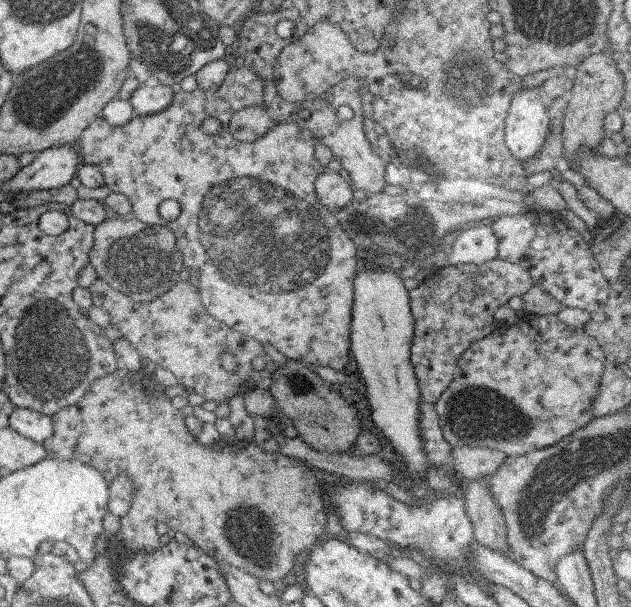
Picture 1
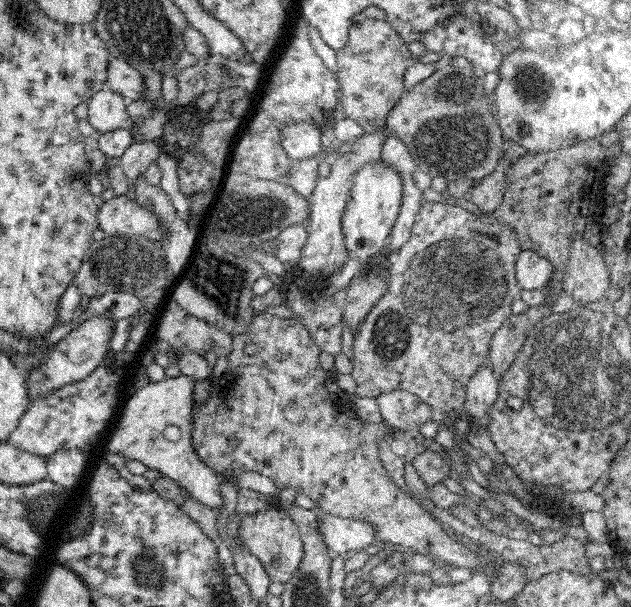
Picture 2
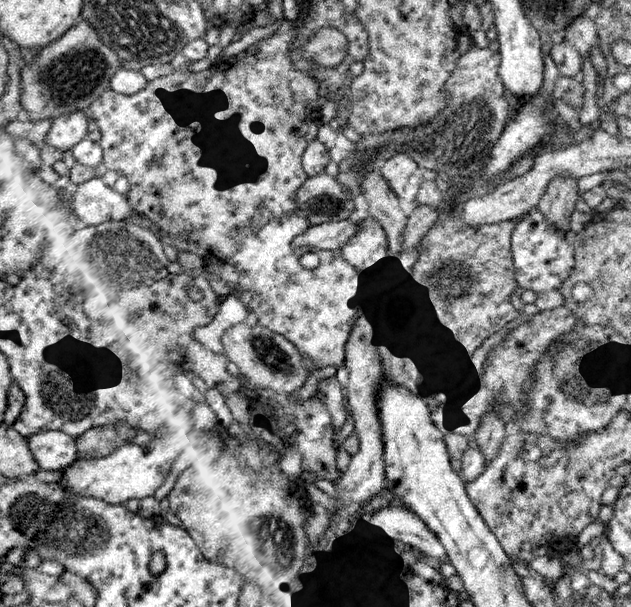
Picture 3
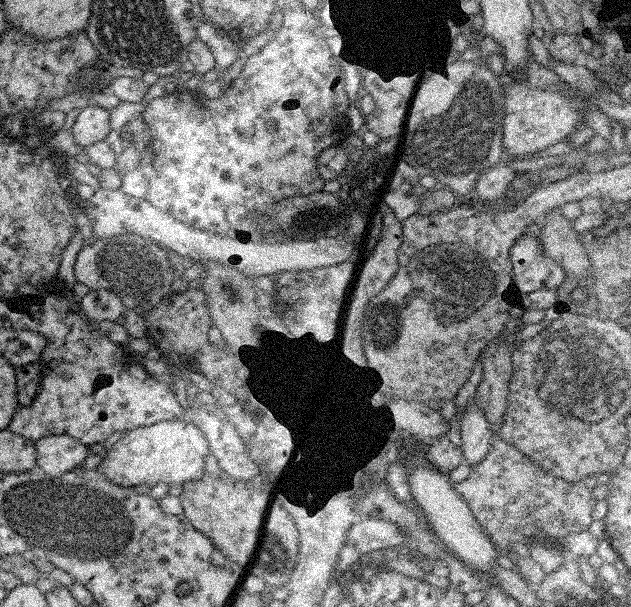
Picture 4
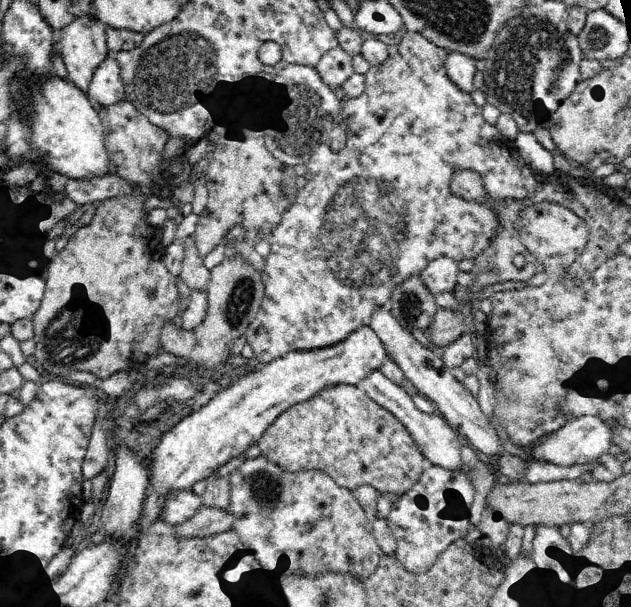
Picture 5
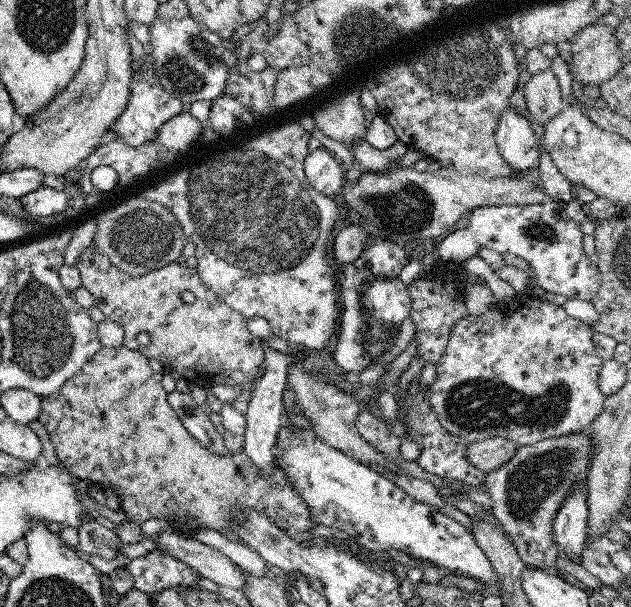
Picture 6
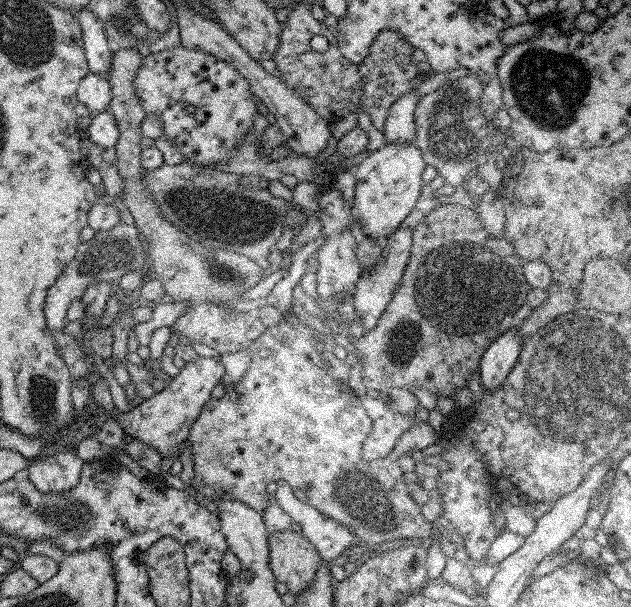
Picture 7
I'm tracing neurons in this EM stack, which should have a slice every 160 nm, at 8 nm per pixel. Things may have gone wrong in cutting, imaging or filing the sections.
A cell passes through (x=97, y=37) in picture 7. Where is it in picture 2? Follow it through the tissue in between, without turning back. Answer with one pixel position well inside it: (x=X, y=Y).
(x=122, y=78)

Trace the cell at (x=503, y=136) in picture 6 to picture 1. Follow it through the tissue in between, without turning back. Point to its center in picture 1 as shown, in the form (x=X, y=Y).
(x=527, y=122)

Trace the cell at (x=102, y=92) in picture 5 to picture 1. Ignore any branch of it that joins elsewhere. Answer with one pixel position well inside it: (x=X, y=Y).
(x=33, y=425)

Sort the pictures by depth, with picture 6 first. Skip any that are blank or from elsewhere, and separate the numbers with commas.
6, 1, 5, 3, 4, 2, 7

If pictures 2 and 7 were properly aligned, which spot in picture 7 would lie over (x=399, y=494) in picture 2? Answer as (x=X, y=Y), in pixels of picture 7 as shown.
(x=409, y=498)

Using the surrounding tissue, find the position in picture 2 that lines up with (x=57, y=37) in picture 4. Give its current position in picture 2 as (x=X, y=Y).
(x=62, y=39)

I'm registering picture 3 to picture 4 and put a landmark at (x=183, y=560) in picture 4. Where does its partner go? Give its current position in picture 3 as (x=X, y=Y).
(x=176, y=564)

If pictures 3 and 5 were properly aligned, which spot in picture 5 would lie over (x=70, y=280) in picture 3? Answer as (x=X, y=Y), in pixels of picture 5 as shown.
(x=265, y=52)

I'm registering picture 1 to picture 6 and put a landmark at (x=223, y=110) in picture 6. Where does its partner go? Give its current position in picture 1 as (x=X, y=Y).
(x=213, y=87)

